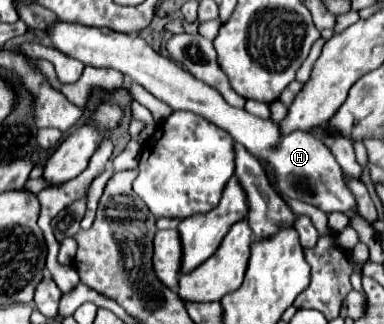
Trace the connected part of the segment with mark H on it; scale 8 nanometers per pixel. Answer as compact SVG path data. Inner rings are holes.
M58 22L56 28L48 32L48 36L52 38L54 48L84 62L86 66L120 70L124 76L142 84L150 94L166 102L172 110L198 112L206 120L230 132L232 138L238 144L242 144L254 158L264 160L272 168L276 178L276 188L282 196L308 202L326 214L350 212L356 208L354 196L350 196L350 190L344 184L340 164L336 162L332 152L322 144L322 140L318 140L318 136L302 130L282 134L280 126L274 124L272 120L262 120L246 110L230 106L216 88L200 82L190 72L180 68L174 60L154 52L144 38L120 34L110 28L90 28L90 26L68 24L68 22Z

